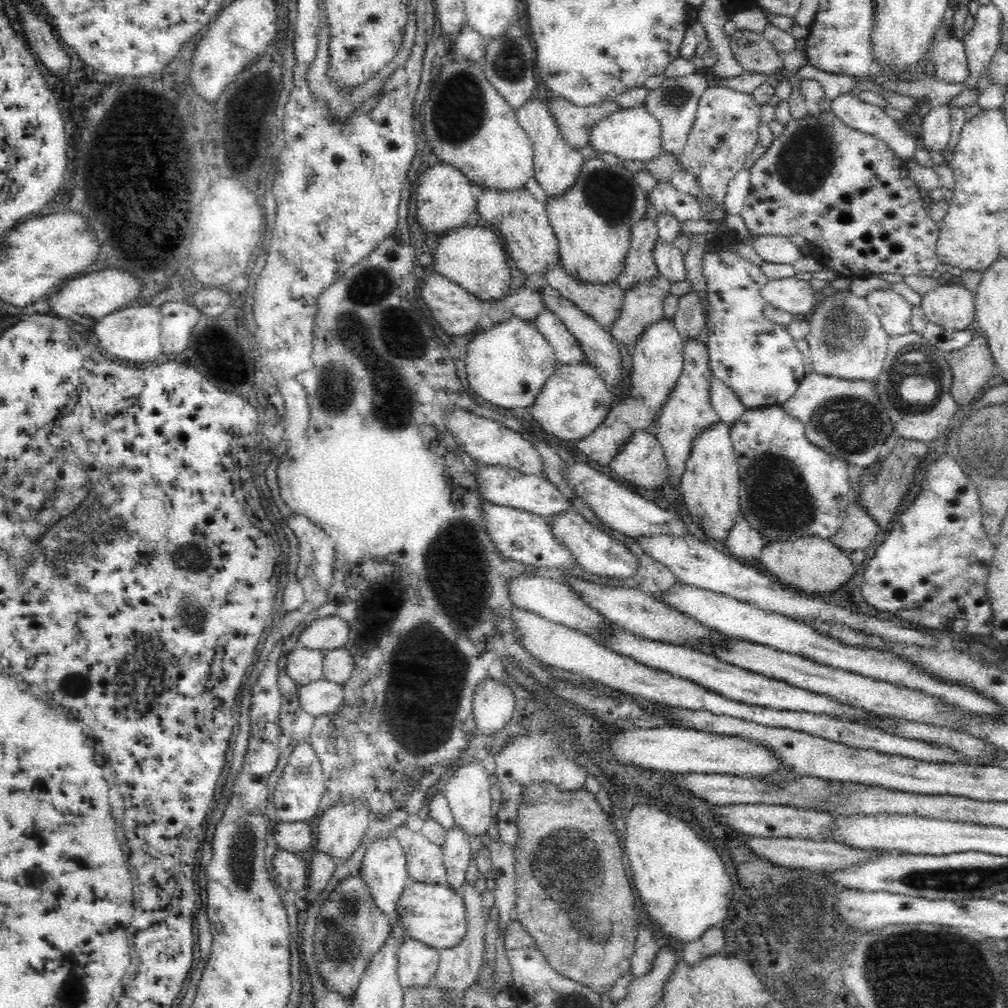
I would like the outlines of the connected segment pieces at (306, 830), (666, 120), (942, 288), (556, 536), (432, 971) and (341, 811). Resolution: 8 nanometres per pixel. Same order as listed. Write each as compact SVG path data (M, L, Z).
M280 822L273 825L273 837L281 850L298 851L308 850L312 846L312 831L308 822Z
M698 71L688 73L681 77L664 78L658 88L648 89L643 107L651 114L660 125L661 152L679 158L688 140L690 130L695 121L697 106L702 93L711 83L711 76Z
M942 282L938 288L934 288L932 292L921 296L919 304L924 314L928 317L929 322L936 326L950 330L964 330L974 328L975 322L975 295L968 292L960 284L952 284L950 282Z
M564 509L559 513L551 514L546 519L552 539L570 553L577 566L582 565L588 571L599 575L616 577L631 575L635 571L637 567L635 556L626 550L623 544L614 541L610 535L588 523L574 509Z
M406 937L395 952L395 959L396 978L403 992L408 989L425 989L433 984L439 965L436 949Z
M363 802L332 806L320 818L315 850L328 855L337 866L347 864L368 825L368 809Z

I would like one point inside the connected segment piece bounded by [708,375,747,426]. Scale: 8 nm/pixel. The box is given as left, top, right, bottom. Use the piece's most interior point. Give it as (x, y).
(727, 406)

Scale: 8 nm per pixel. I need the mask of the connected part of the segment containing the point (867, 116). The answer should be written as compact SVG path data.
M839 94L831 100L829 112L844 126L883 141L900 158L912 159L918 150L916 139L900 132L884 109L860 100L856 94Z

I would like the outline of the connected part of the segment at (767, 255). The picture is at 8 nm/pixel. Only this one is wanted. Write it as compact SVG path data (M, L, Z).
M754 236L753 247L762 260L778 264L793 264L802 258L802 248L796 246L790 237L785 236Z

